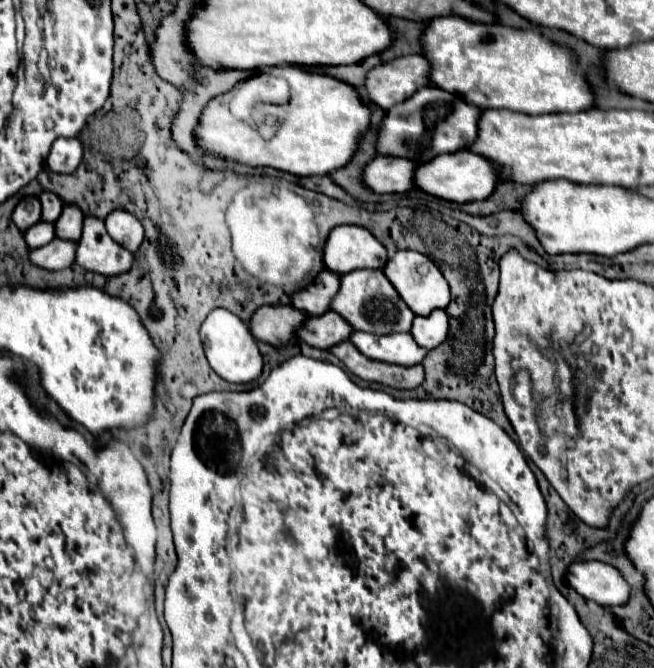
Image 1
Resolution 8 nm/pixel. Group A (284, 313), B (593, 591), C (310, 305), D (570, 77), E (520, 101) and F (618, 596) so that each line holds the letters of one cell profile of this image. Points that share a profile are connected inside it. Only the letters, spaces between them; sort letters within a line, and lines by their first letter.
A
B F
C
D E

